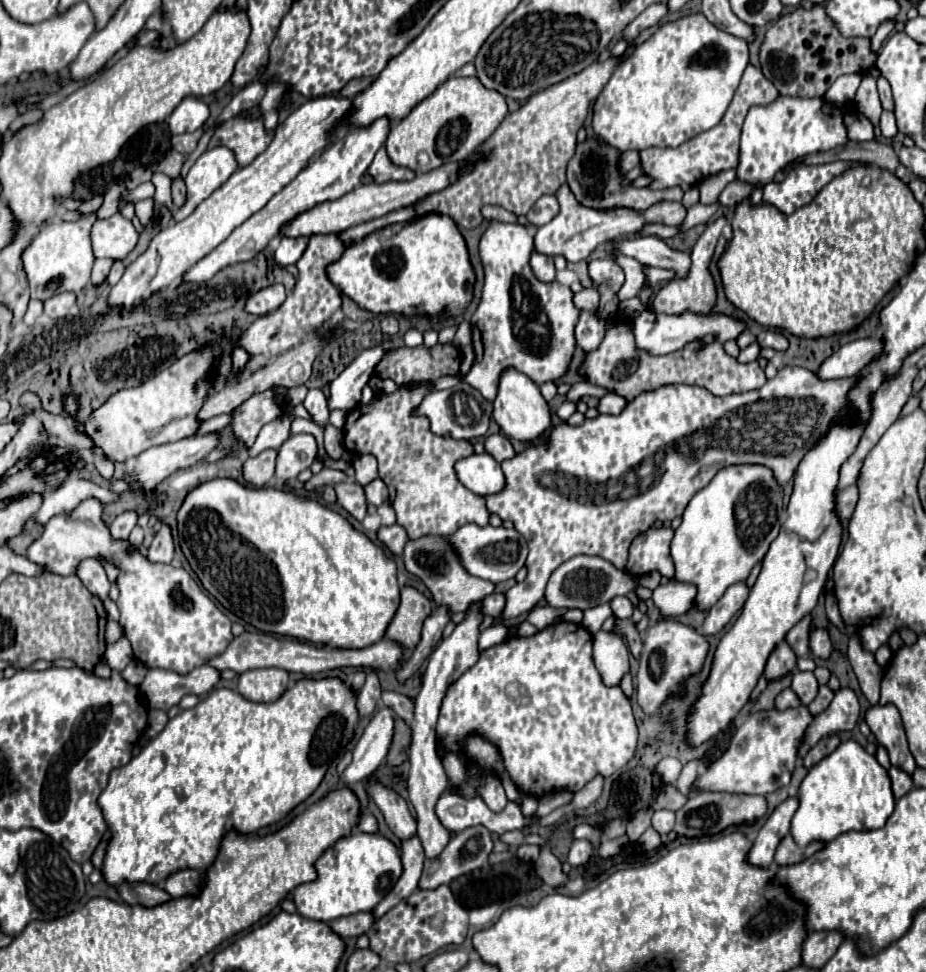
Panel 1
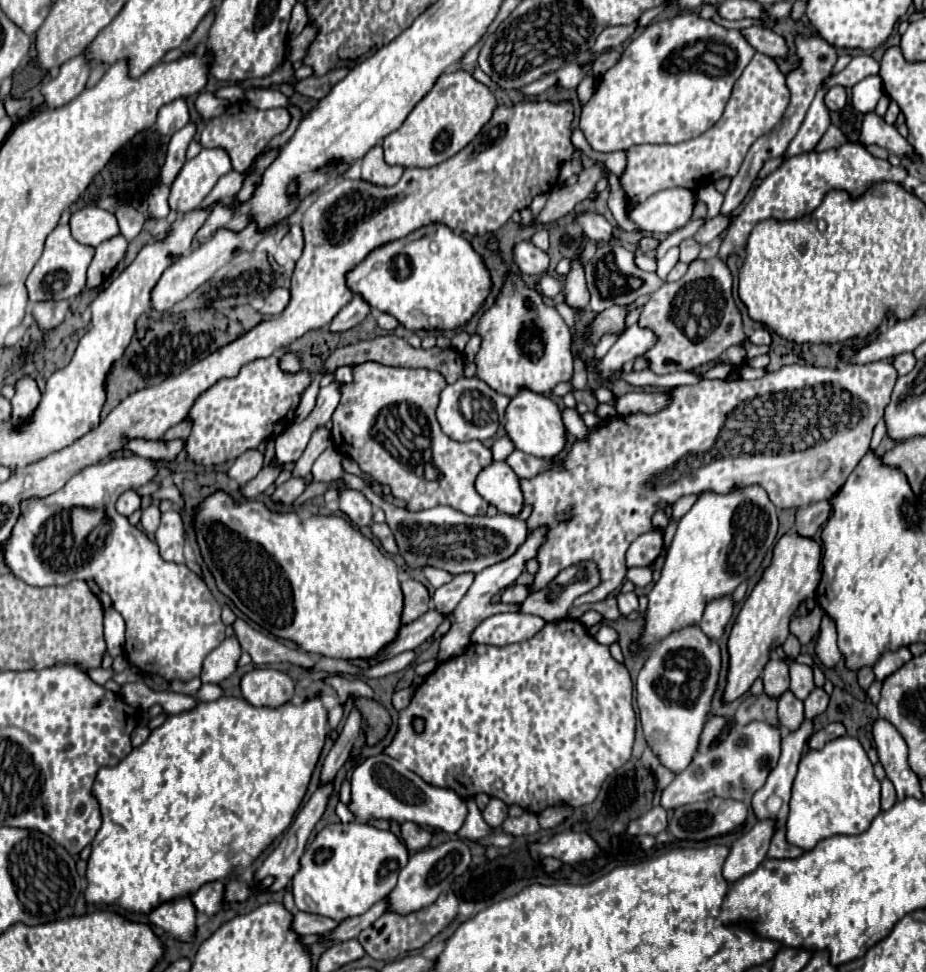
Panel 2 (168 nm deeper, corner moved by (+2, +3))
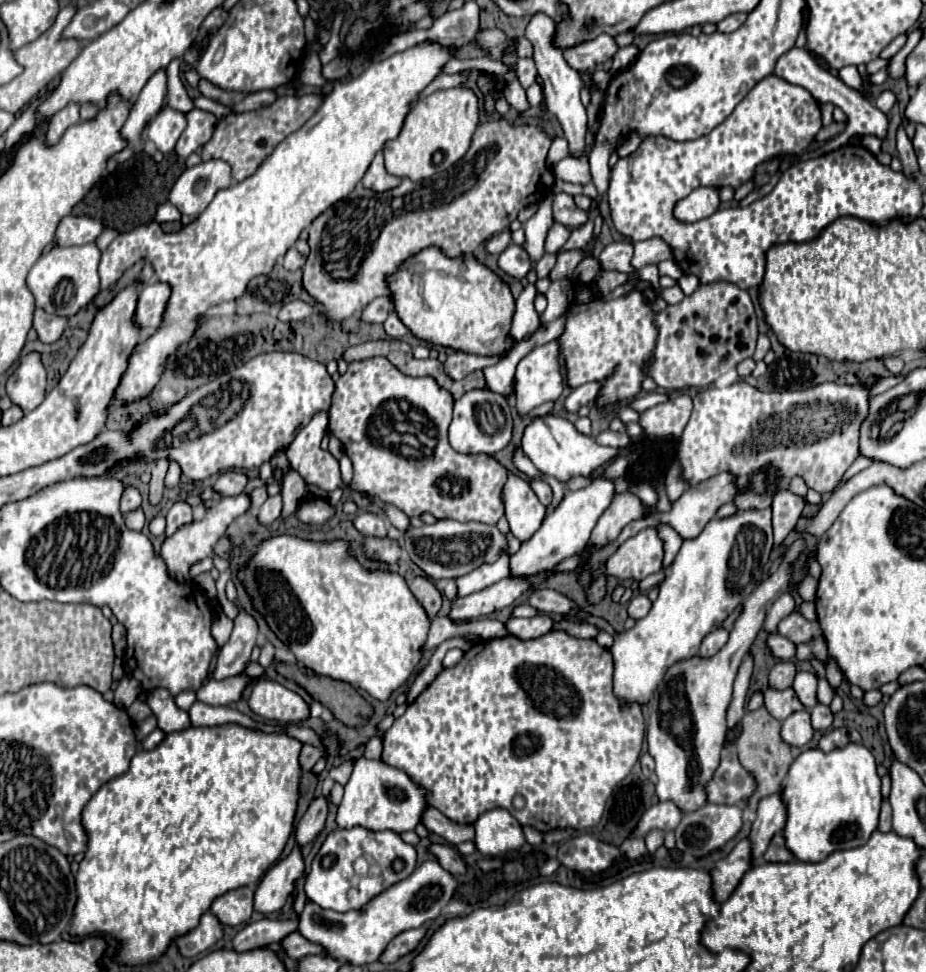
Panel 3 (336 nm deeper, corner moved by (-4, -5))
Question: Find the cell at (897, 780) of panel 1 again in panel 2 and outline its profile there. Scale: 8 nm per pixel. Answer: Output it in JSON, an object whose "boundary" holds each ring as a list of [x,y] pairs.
{"boundary":[[[889,779],[881,781],[881,811],[889,811],[895,805],[895,789]]]}

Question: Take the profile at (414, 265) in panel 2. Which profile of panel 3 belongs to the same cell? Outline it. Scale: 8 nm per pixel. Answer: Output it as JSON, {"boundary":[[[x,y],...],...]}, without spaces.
{"boundary":[[[427,247],[417,255],[409,257],[393,275],[389,275],[387,285],[395,313],[399,315],[403,325],[419,339],[475,355],[497,355],[511,347],[509,327],[515,313],[513,295],[509,287],[473,255],[447,257],[441,249]]]}

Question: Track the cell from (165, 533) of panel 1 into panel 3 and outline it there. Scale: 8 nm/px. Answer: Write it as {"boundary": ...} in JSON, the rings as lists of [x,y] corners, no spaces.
{"boundary":[[[179,501],[179,503],[175,503],[171,509],[169,509],[169,513],[167,513],[167,537],[171,537],[171,535],[175,535],[183,525],[187,525],[187,523],[191,523],[191,507],[187,505],[187,503],[183,503],[183,501]]]}

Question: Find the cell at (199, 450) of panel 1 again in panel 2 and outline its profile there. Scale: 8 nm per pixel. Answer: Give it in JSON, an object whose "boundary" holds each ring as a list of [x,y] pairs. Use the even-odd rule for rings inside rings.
{"boundary":[[[117,455],[117,457],[109,459],[109,461],[103,461],[103,463],[97,463],[97,465],[87,467],[85,471],[79,471],[77,475],[73,475],[73,477],[65,483],[63,489],[59,489],[59,491],[47,495],[45,499],[25,499],[25,503],[21,503],[21,515],[19,515],[17,523],[13,525],[13,531],[11,531],[9,539],[7,539],[5,545],[3,545],[3,561],[5,561],[5,565],[11,569],[13,575],[17,575],[19,579],[23,579],[25,583],[35,585],[35,587],[45,587],[45,585],[67,585],[71,579],[73,579],[73,581],[75,581],[75,579],[83,579],[83,581],[87,581],[87,579],[95,579],[97,585],[101,587],[101,591],[105,591],[105,593],[111,597],[113,609],[119,611],[121,617],[125,619],[125,625],[127,625],[127,647],[125,647],[125,655],[127,655],[129,663],[131,663],[133,667],[141,669],[143,673],[159,675],[159,677],[165,679],[165,681],[191,681],[191,679],[199,677],[203,659],[205,659],[207,653],[211,653],[211,645],[213,645],[211,639],[213,639],[213,633],[225,633],[225,625],[223,625],[223,621],[221,621],[221,605],[219,605],[217,599],[211,595],[209,587],[205,585],[205,581],[203,581],[199,575],[195,575],[187,565],[177,565],[177,563],[169,563],[169,561],[161,559],[161,555],[159,555],[159,547],[157,547],[157,545],[155,545],[155,543],[153,543],[141,529],[133,527],[133,525],[127,521],[125,515],[121,515],[121,513],[115,511],[115,501],[117,501],[117,497],[119,497],[123,491],[127,491],[127,489],[139,489],[139,487],[149,483],[155,475],[157,475],[157,467],[155,467],[155,463],[153,463],[151,459],[143,459],[143,457],[139,457],[139,455]],[[73,507],[83,507],[83,509],[103,509],[103,511],[105,511],[105,519],[101,521],[103,527],[99,527],[97,533],[99,533],[99,535],[105,535],[105,537],[85,539],[83,543],[77,543],[75,537],[73,537],[73,531],[71,531],[71,509],[73,509]],[[197,637],[199,637],[199,639],[201,639],[201,637],[207,639],[205,645],[201,645],[201,649],[199,649],[199,645],[197,645]]]}

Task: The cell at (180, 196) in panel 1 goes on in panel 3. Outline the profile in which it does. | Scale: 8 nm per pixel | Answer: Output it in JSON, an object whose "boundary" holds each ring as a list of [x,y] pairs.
{"boundary":[[[201,109],[189,111],[187,113],[187,129],[183,131],[183,135],[179,137],[175,146],[177,157],[187,159],[193,151],[203,147],[211,139],[215,125],[217,125],[215,115],[201,111]]]}

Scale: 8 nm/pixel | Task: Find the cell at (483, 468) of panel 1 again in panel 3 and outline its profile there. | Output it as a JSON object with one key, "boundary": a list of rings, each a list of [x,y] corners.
{"boundary":[[[509,473],[501,497],[511,533],[519,541],[527,541],[541,527],[545,507],[541,505],[529,483],[515,473]]]}

